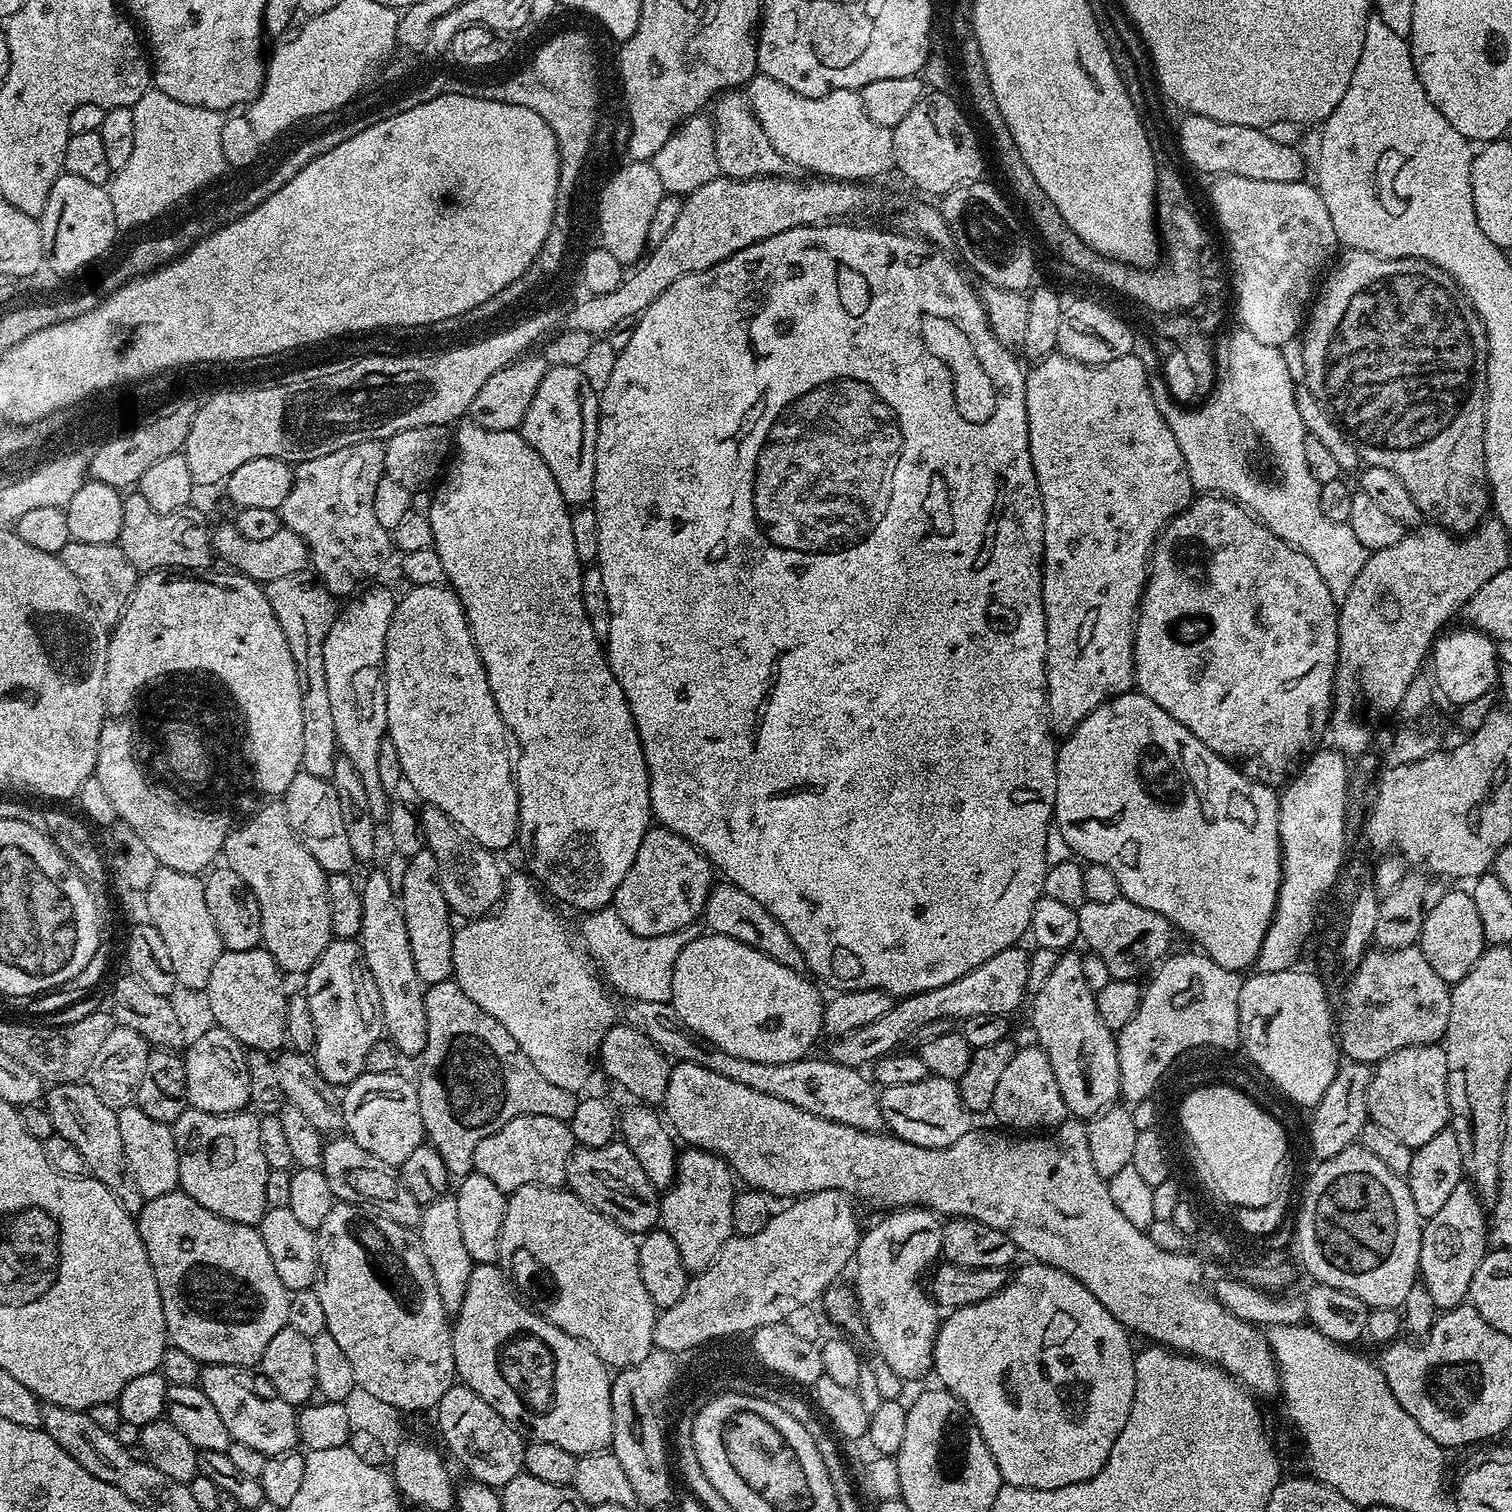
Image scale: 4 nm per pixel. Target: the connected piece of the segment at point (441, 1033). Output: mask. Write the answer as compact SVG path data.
M455 979L430 984L424 990L426 1006L426 1046L419 1057L420 1077L415 1077L418 1106L422 1114L422 1126L427 1143L442 1154L442 1162L446 1162L449 1177L463 1178L474 1170L474 1150L482 1138L490 1138L494 1130L502 1130L506 1122L519 1116L542 1114L546 1118L558 1118L570 1122L574 1118L574 1110L578 1110L577 1093L562 1090L562 1086L554 1086L548 1081L522 1054L522 1046L514 1042L514 1038L498 1022L498 1018L490 1018L474 998L466 998L466 994L456 984Z

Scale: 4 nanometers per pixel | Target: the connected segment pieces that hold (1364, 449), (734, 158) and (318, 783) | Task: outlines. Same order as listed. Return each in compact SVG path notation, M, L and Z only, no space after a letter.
M1357 248L1341 251L1319 285L1318 295L1306 316L1306 327L1303 329L1302 339L1304 343L1302 355L1305 363L1303 383L1317 400L1327 407L1340 427L1347 432L1349 440L1358 450L1361 461L1365 465L1386 466L1394 470L1394 474L1402 478L1406 490L1410 490L1410 498L1414 498L1421 513L1429 521L1439 524L1441 528L1447 528L1453 534L1467 534L1477 528L1480 521L1490 512L1490 489L1484 453L1484 402L1488 394L1486 382L1488 339L1480 321L1480 315L1472 308L1472 303L1464 297L1454 278L1438 266L1418 258L1409 256L1386 258Z
M729 90L715 101L714 109L716 113L711 113L710 119L716 130L716 167L719 175L729 176L735 180L753 180L759 176L786 176L791 177L794 172L794 166L766 138L766 130L758 122L758 118L753 113L747 95L741 94L736 90Z
M303 770L290 782L282 797L282 803L294 834L314 854L314 862L322 866L324 872L353 871L357 863L354 850L350 850L350 841L342 823L342 810L338 807L338 794L331 780L314 778L314 774L306 774Z

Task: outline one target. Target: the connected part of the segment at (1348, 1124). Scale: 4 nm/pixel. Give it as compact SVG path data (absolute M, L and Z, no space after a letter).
M1348 1060L1341 1063L1334 1082L1326 1086L1326 1094L1322 1094L1322 1098L1314 1106L1313 1112L1316 1113L1312 1116L1312 1129L1308 1132L1308 1140L1312 1143L1312 1152L1317 1161L1334 1158L1334 1154L1342 1154L1342 1150L1359 1141L1362 1126L1370 1119L1368 1095L1373 1071L1371 1064Z

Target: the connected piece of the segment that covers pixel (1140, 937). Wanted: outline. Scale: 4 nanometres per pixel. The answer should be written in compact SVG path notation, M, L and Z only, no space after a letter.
M1123 898L1114 902L1090 902L1088 900L1081 908L1076 909L1076 913L1080 940L1089 944L1088 948L1092 954L1100 956L1102 961L1106 962L1113 980L1136 980L1148 967L1151 969L1159 965L1169 955L1168 947L1171 946L1172 935L1174 935L1172 924L1162 914L1154 910L1146 910L1146 906L1138 906L1138 902L1130 902Z

